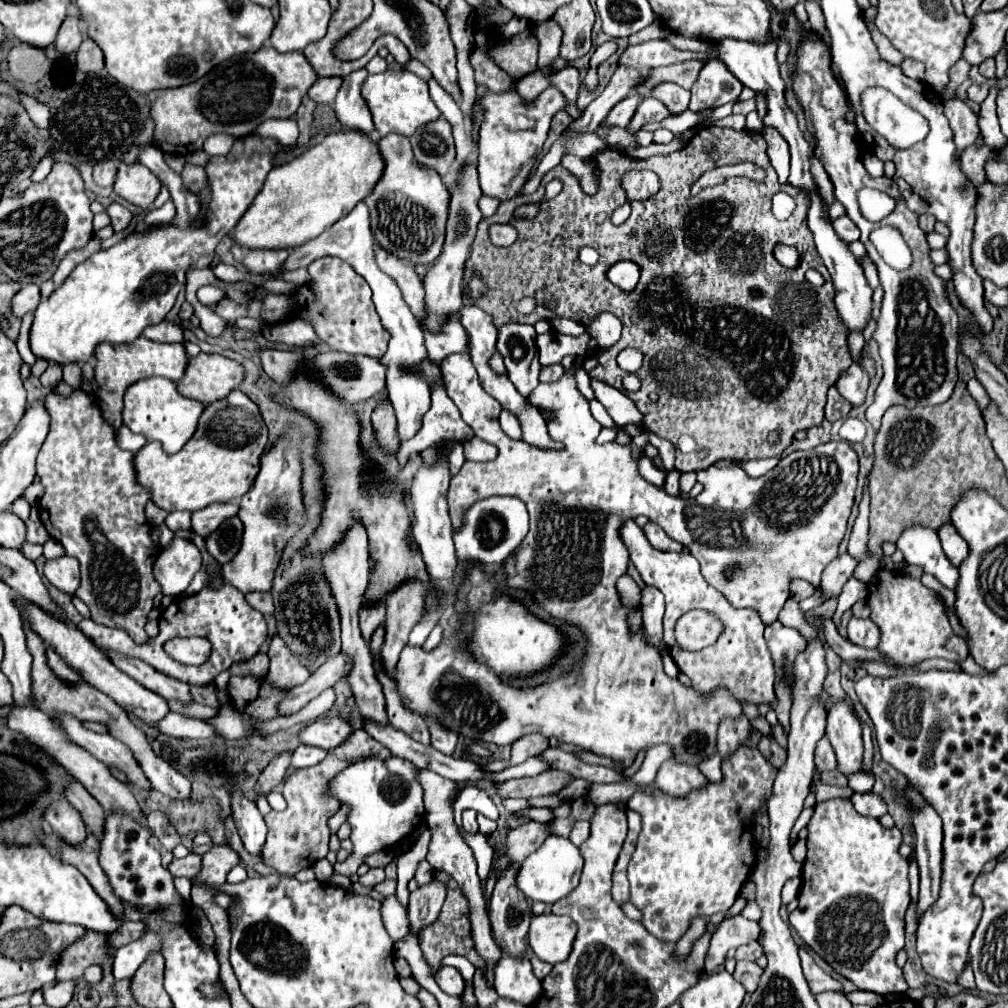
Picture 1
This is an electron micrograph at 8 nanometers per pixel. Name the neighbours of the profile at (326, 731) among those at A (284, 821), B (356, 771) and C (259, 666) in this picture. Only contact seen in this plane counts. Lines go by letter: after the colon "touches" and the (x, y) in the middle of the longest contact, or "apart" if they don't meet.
A: touches (341, 743)
B: apart
C: apart

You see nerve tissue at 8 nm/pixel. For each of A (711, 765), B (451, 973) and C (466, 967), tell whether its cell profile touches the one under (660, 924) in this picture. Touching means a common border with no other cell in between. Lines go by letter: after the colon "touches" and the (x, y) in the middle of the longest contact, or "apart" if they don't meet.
A: touches (721, 772)
B: apart
C: apart

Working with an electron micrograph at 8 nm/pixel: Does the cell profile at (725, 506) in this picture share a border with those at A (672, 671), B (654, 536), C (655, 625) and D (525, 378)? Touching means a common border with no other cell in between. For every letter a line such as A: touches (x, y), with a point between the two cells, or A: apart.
A: touches (662, 667)
B: touches (667, 534)
C: touches (648, 640)
D: touches (533, 389)

